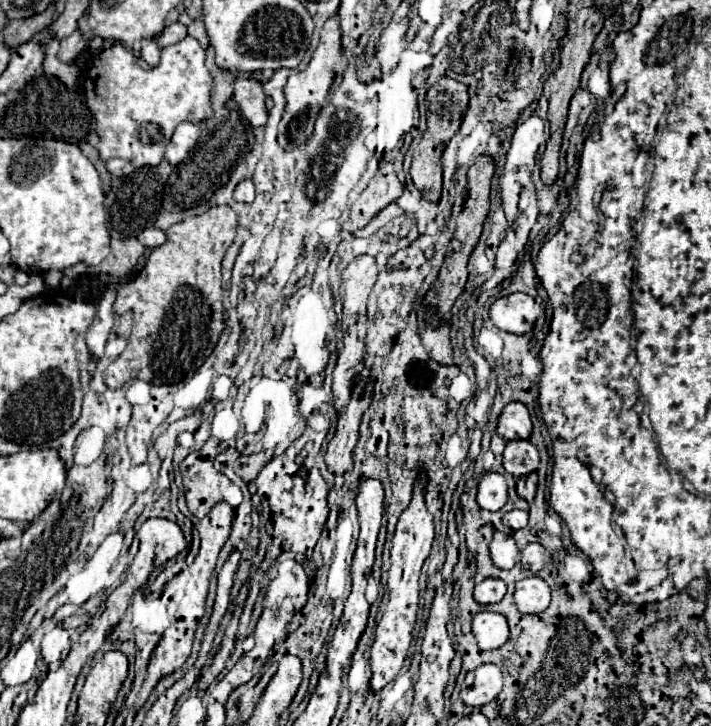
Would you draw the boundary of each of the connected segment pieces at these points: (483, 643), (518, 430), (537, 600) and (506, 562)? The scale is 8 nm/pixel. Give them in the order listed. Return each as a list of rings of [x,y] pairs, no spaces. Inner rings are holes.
[[[484,611],[484,613],[478,613],[474,617],[472,633],[474,633],[474,637],[478,641],[478,647],[482,651],[498,649],[510,637],[510,629],[508,629],[506,617],[500,615],[500,613],[492,613],[492,611]]]
[[[518,401],[508,403],[498,417],[498,429],[496,431],[506,441],[528,439],[532,433],[532,421],[530,421],[530,413],[528,413],[526,405],[518,403]]]
[[[532,575],[516,583],[514,601],[520,613],[542,613],[550,605],[550,587],[544,579]]]
[[[496,531],[494,539],[490,543],[490,557],[492,557],[492,563],[496,567],[512,569],[520,559],[520,551],[518,551],[518,547],[514,543],[514,537]]]

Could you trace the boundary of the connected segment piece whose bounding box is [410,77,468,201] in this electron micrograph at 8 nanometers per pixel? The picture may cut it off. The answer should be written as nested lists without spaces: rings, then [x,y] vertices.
[[[440,77],[426,93],[428,101],[428,127],[426,133],[420,139],[420,145],[412,157],[412,167],[410,175],[418,191],[426,201],[438,201],[442,193],[442,153],[448,145],[448,141],[454,137],[454,133],[460,129],[462,115],[468,109],[468,87],[458,83],[456,79],[450,77]]]

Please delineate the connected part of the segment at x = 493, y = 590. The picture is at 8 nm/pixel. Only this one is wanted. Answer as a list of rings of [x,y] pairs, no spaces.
[[[484,579],[474,587],[474,599],[482,605],[498,603],[506,593],[506,583],[502,579]]]

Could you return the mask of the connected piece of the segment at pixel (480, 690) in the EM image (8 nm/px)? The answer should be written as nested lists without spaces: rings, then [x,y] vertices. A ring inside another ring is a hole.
[[[480,665],[464,677],[460,699],[470,707],[482,707],[502,691],[502,671],[498,665]]]

